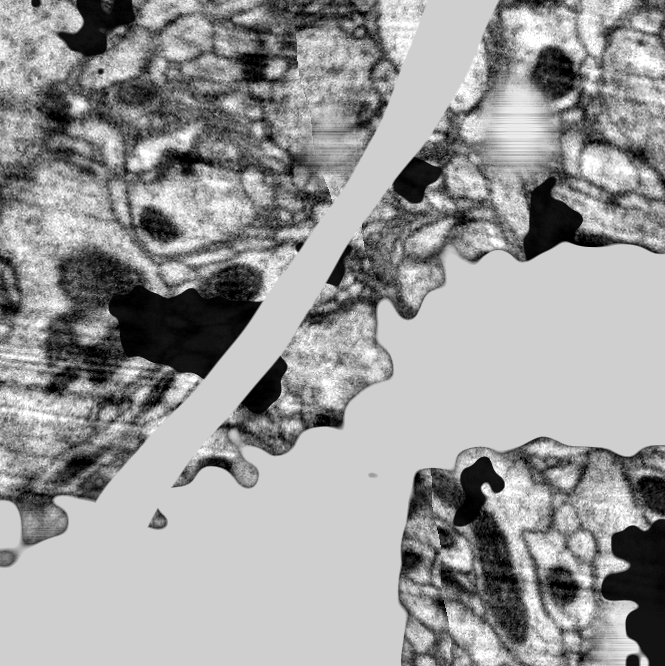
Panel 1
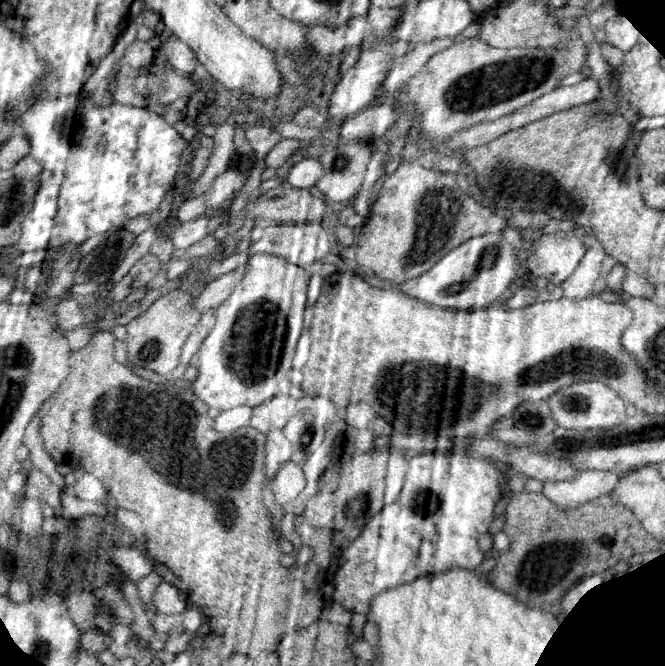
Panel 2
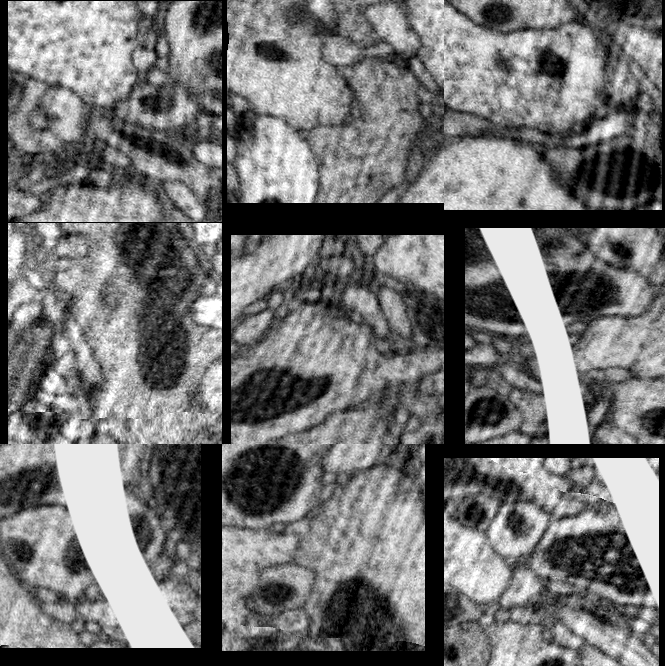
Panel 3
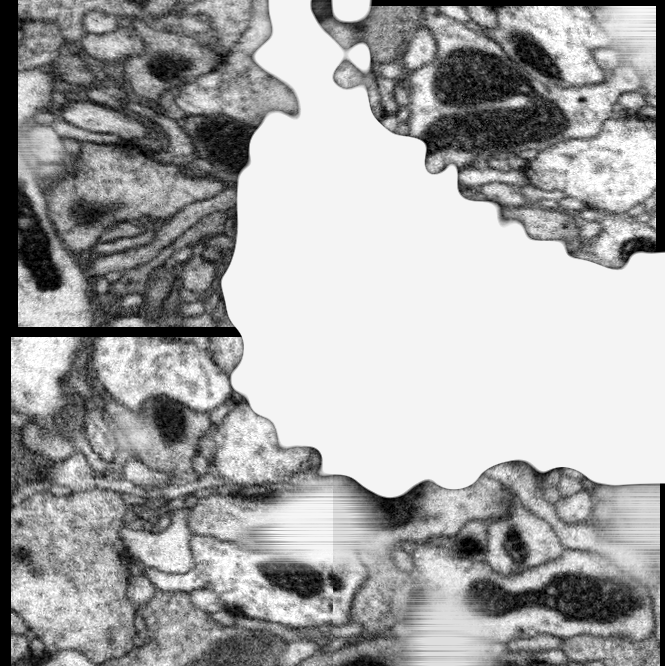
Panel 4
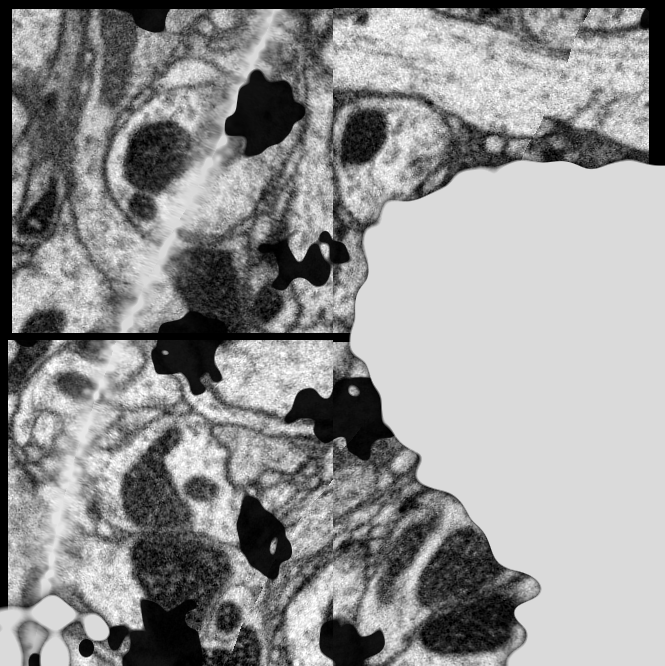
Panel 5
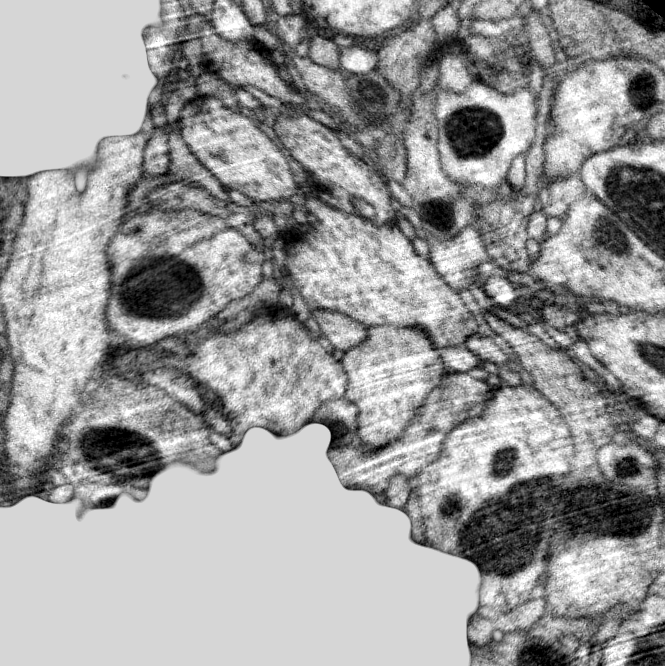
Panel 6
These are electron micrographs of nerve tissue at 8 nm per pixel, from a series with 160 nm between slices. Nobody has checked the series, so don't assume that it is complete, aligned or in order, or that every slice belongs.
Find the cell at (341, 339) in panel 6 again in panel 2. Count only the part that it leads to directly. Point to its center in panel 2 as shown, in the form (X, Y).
(301, 246)

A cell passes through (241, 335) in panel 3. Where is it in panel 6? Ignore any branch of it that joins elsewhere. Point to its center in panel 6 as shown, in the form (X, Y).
(228, 20)

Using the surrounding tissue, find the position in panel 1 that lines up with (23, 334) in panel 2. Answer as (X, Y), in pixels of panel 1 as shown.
(51, 92)

